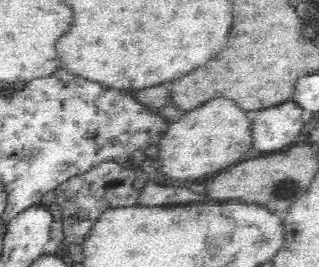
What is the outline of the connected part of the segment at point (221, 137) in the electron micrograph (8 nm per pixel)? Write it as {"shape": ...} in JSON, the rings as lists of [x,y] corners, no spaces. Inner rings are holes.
{"shape":[[[210,100],[161,133],[156,152],[158,170],[172,182],[194,182],[212,176],[232,164],[238,164],[240,158],[250,152],[250,138],[250,124],[246,116],[232,106],[232,102]]]}

